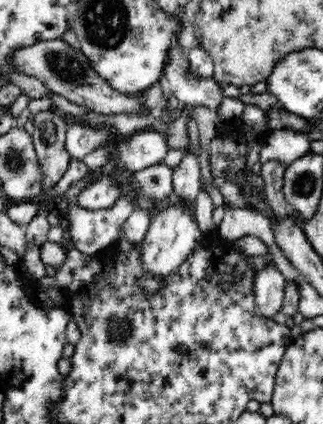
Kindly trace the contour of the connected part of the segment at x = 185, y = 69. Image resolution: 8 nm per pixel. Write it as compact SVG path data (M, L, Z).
M176 42L169 45L162 76L167 91L182 107L193 105L218 109L223 98L219 83L213 77L204 78L189 71L188 51Z

